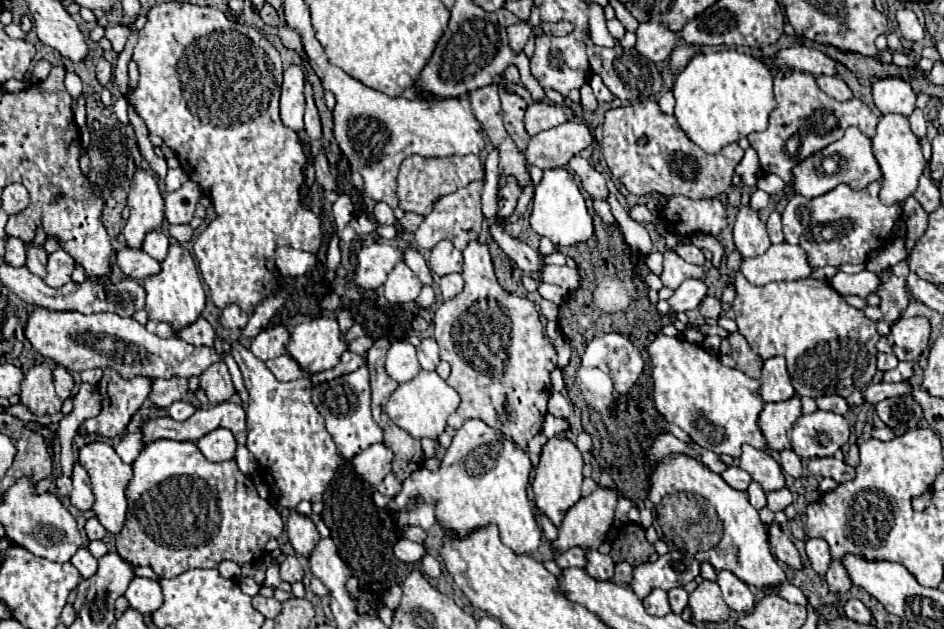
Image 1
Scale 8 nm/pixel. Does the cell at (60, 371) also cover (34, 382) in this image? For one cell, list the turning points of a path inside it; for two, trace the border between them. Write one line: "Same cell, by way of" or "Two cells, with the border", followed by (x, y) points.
Two cells, with the border (53, 364), (54, 388), (56, 394), (63, 401)

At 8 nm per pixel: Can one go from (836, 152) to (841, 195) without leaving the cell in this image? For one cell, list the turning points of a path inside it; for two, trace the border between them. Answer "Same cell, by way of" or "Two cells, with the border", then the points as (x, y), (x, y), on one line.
Two cells, with the border (814, 198), (830, 192), (830, 190), (833, 190), (840, 184), (848, 184), (850, 188), (855, 189), (865, 188), (868, 184)

